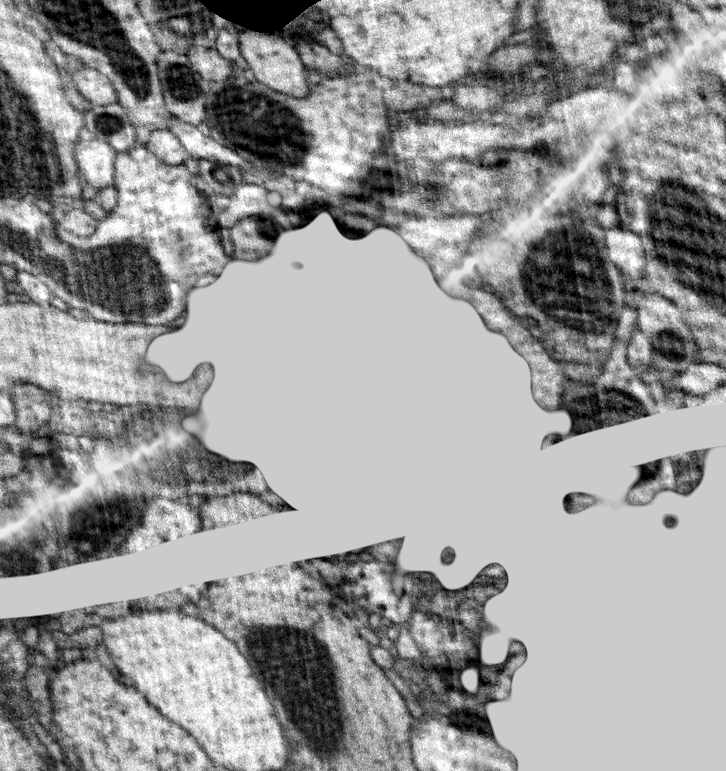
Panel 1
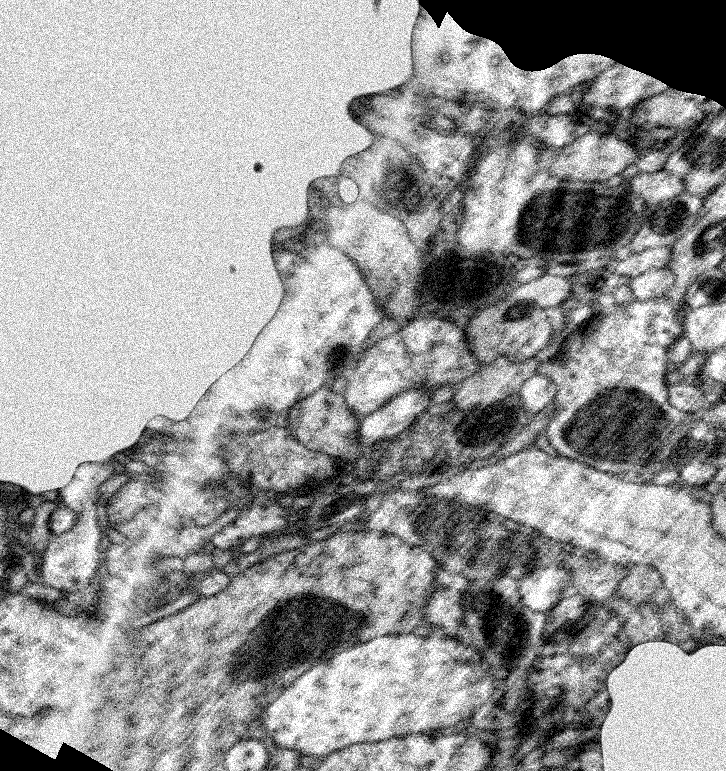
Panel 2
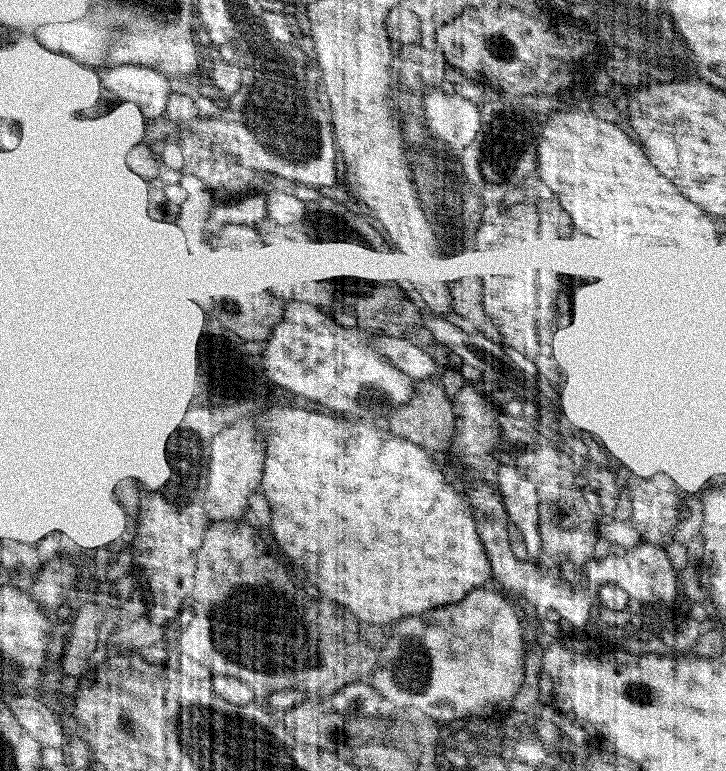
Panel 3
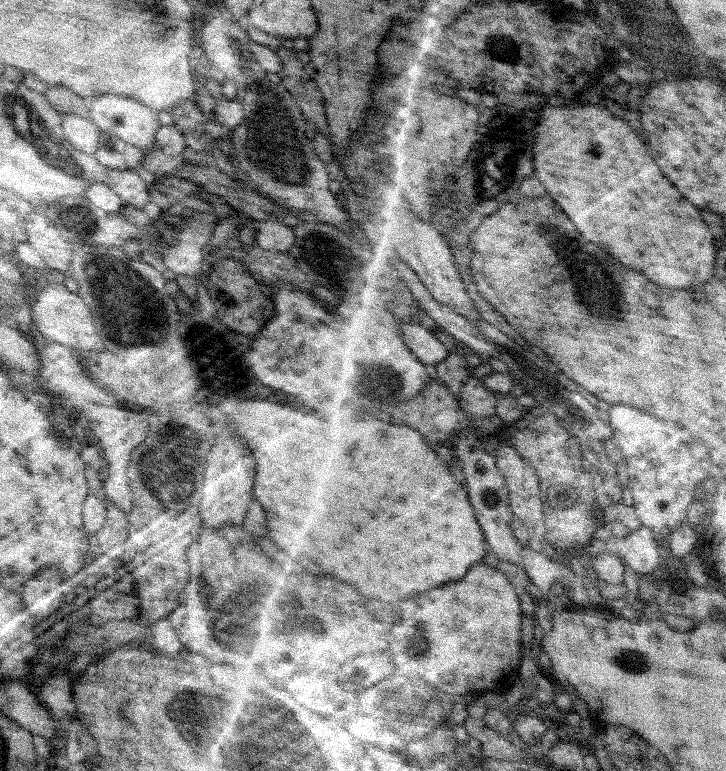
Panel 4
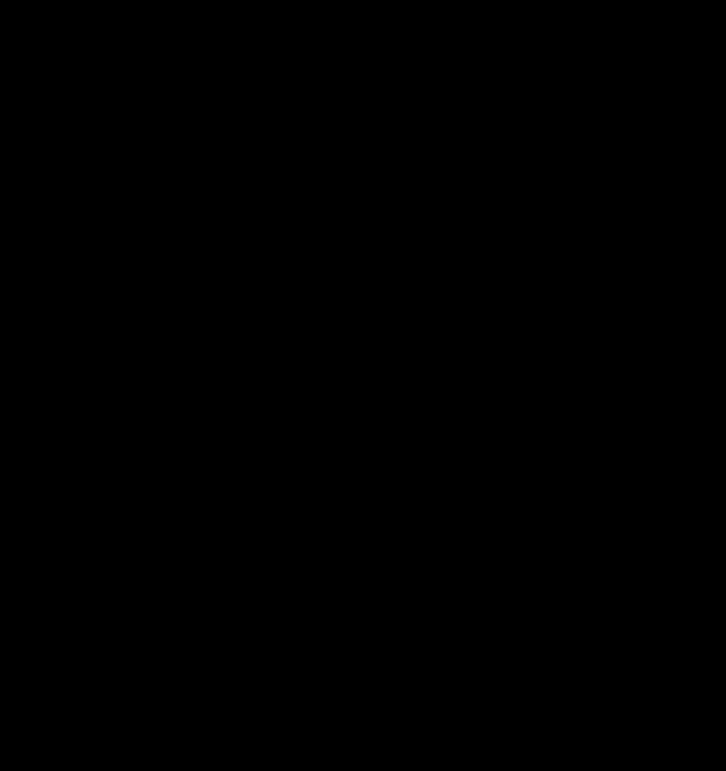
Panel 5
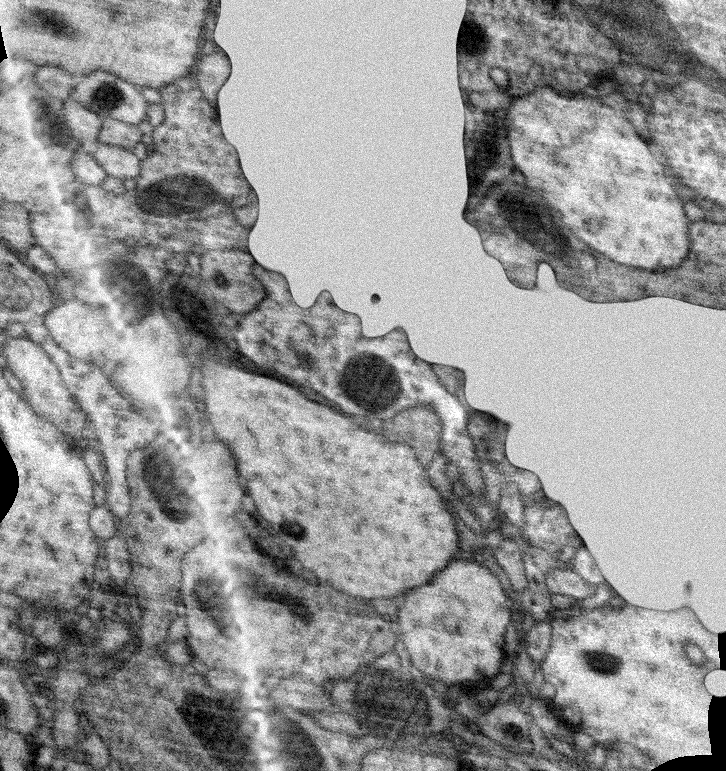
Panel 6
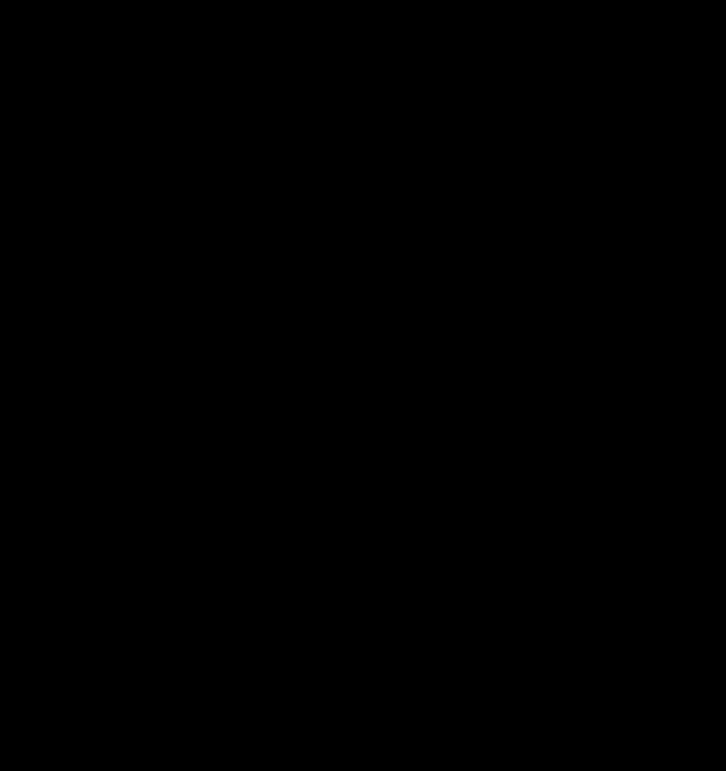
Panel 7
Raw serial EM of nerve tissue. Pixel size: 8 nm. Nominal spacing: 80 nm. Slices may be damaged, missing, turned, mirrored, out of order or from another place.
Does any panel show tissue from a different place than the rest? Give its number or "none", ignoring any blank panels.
none

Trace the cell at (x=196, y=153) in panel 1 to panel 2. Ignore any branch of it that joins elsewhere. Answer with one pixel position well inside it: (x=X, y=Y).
(x=633, y=266)

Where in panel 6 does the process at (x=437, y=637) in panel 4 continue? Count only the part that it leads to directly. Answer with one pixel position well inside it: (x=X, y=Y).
(x=470, y=651)

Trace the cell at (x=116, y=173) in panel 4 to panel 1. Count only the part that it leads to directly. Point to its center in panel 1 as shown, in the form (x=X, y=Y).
(x=165, y=144)

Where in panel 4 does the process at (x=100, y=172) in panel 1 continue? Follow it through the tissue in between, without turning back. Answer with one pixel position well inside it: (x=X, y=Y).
(x=131, y=121)

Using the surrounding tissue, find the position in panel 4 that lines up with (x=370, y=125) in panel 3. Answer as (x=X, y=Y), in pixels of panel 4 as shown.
(x=367, y=153)

